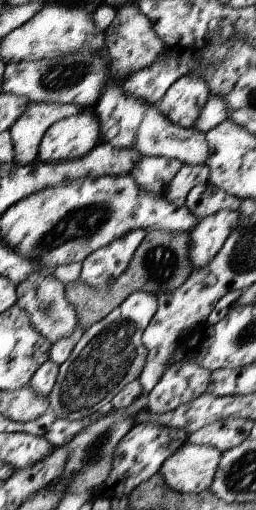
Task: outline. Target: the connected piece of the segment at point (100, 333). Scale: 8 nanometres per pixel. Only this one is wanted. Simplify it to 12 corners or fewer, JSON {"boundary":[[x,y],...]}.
{"boundary":[[155,293],[78,334],[48,395],[59,418],[111,411],[140,377]]}

